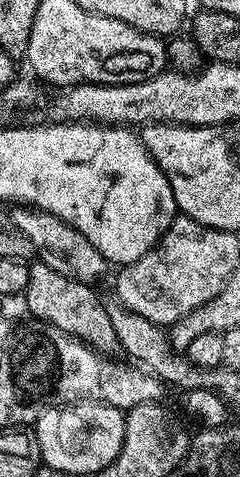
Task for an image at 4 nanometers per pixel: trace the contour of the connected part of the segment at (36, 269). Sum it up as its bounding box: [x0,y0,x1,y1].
[23,262,121,358]

